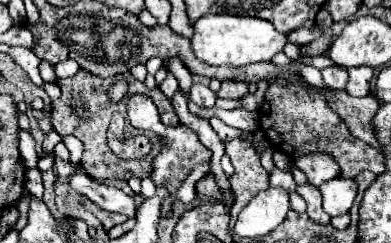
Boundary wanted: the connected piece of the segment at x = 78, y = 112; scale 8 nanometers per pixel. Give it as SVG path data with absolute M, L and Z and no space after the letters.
M79 70L71 78L57 80L57 84L61 88L61 98L51 104L51 124L59 132L59 136L71 134L83 142L85 152L81 156L81 168L91 178L97 178L97 180L101 180L101 178L129 180L131 176L137 176L141 180L147 178L153 170L153 158L161 150L160 141L157 141L157 138L151 138L152 149L149 156L145 160L133 160L133 162L123 162L107 146L105 130L109 126L113 112L117 112L117 104L109 102L109 98L107 98L107 88L109 88L109 84L113 84L113 78L99 78L99 76L93 76L85 70Z

